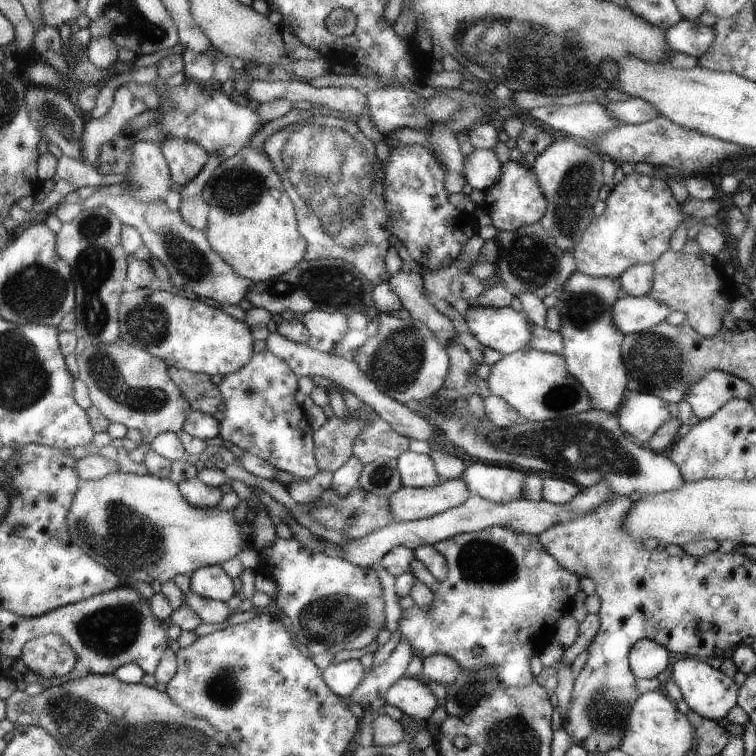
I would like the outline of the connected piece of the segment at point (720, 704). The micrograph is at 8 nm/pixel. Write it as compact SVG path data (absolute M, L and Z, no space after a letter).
M694 657L680 659L673 666L670 679L680 688L689 710L702 718L718 722L726 718L726 714L736 706L736 690L738 690L736 682L723 671L712 668L706 660L698 662Z

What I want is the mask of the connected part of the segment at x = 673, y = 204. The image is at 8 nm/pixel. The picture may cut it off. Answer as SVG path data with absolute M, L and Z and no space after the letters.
M632 172L612 187L606 208L581 234L575 255L577 270L595 277L618 278L631 266L652 263L669 248L670 236L685 214L668 185L652 175Z

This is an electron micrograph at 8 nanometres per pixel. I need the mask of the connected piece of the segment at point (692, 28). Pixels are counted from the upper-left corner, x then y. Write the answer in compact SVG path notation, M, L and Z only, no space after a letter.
M682 19L667 30L669 45L674 52L685 52L690 56L702 57L715 42L714 26L706 26Z

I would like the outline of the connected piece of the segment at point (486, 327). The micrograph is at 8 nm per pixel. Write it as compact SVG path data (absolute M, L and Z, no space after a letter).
M469 304L465 319L472 336L486 348L500 351L503 356L520 349L528 349L527 344L531 337L530 324L528 324L530 320L522 311L516 312L512 307L479 307Z

